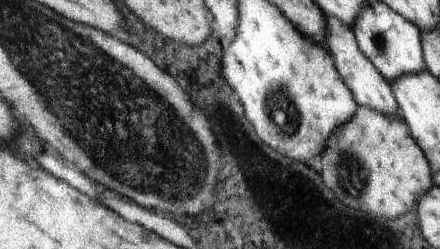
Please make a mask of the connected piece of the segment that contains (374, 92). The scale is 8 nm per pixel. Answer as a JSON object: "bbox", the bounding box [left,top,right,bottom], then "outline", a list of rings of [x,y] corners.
{"bbox":[326,16,401,119],"outline":[[[333,16],[326,18],[326,46],[333,56],[334,63],[341,77],[345,80],[359,106],[373,108],[388,116],[397,116],[401,119],[401,108],[398,106],[397,97],[394,95],[393,86],[380,74],[378,68],[365,55],[358,46],[358,40],[353,28],[344,24],[340,19]]]}

